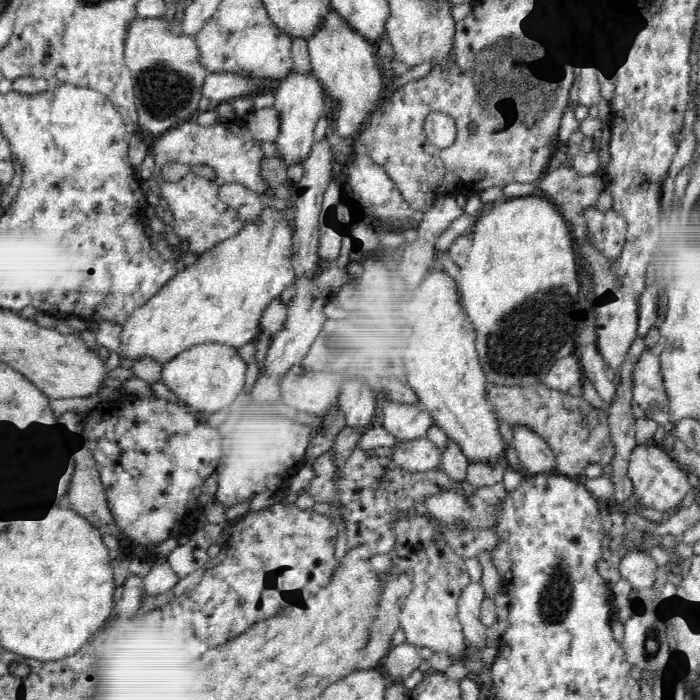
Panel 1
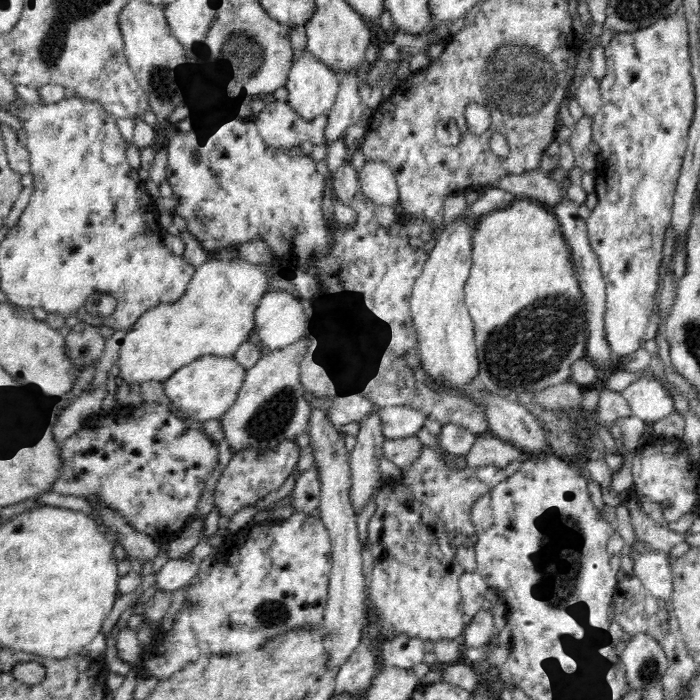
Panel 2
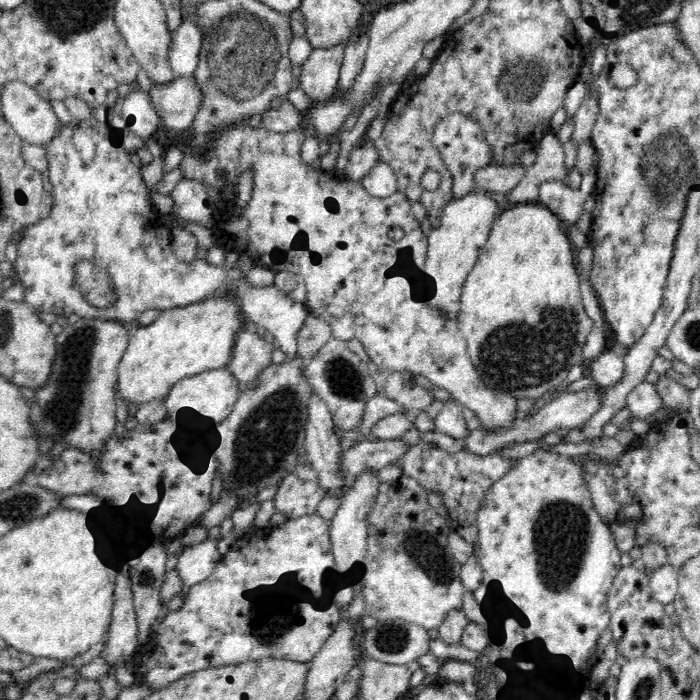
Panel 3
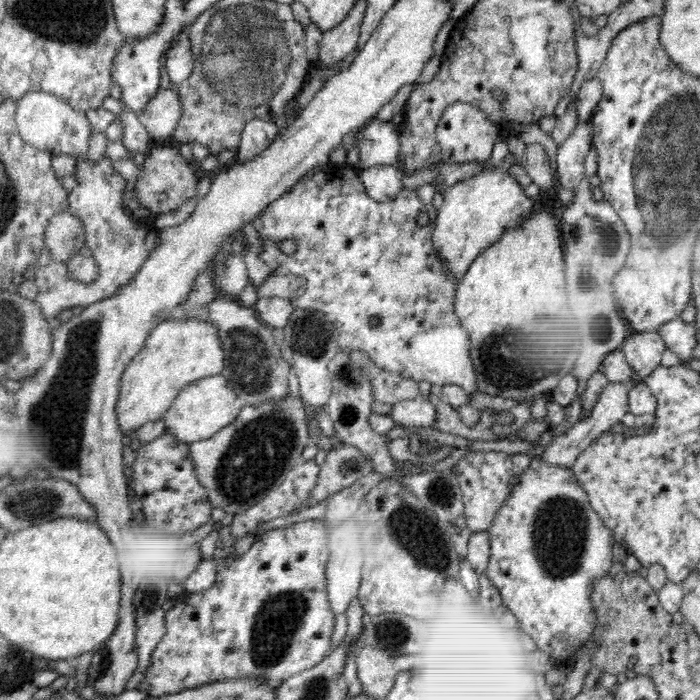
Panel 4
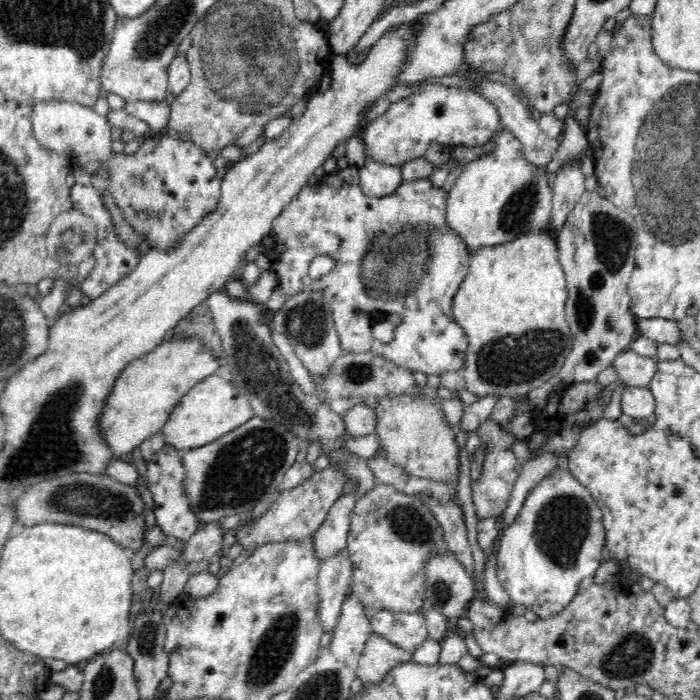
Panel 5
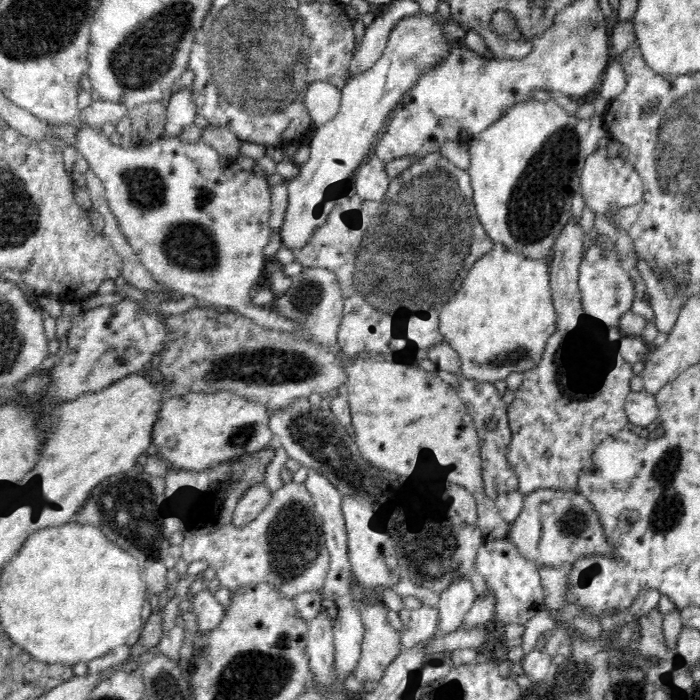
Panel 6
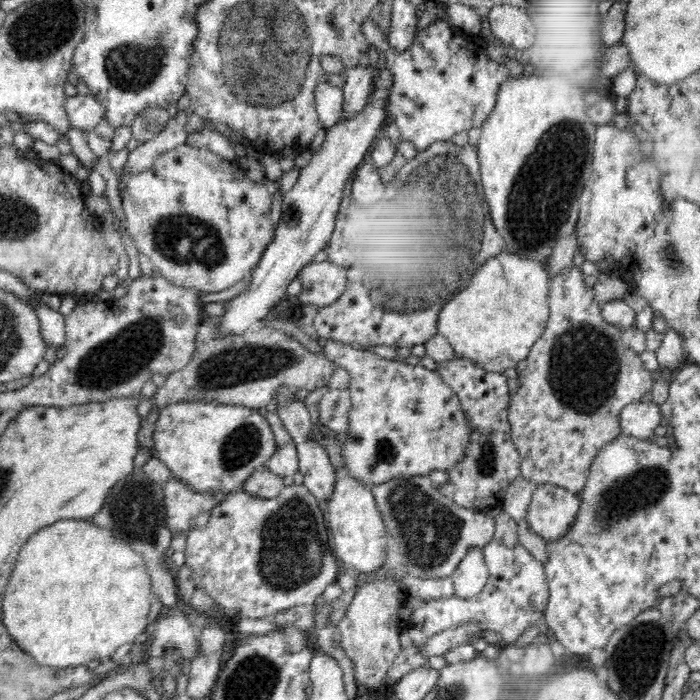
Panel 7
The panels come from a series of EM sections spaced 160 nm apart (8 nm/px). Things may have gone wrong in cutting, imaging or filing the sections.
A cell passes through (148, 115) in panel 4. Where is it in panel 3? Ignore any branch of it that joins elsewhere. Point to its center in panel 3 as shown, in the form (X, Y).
(177, 103)

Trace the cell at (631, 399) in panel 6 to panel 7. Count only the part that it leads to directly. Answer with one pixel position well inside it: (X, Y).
(639, 420)

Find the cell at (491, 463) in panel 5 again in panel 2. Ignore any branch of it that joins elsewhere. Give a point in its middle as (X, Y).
(450, 492)

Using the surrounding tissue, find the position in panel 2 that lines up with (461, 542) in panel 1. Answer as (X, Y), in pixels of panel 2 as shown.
(461, 542)

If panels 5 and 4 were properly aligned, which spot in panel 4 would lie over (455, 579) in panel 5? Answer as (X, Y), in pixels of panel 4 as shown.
(455, 579)

